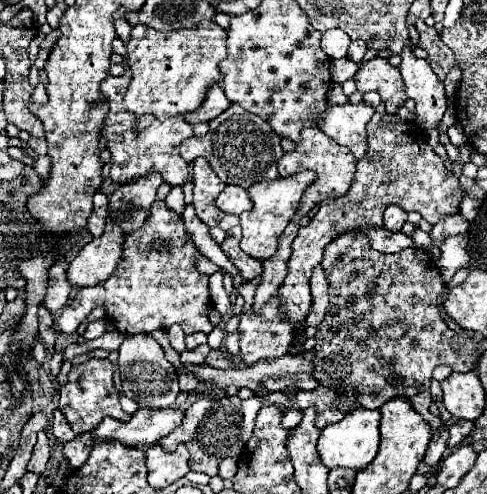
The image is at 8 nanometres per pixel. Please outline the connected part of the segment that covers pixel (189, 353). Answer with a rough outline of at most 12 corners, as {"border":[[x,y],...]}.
{"border":[[210,346],[184,350],[184,364],[204,364]]}

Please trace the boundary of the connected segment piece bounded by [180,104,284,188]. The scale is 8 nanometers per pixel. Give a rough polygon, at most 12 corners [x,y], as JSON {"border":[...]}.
{"border":[[240,104],[186,138],[224,184],[278,178],[280,136]]}

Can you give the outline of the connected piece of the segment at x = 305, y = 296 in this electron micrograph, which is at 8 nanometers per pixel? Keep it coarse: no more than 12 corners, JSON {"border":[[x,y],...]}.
{"border":[[386,114],[348,196],[292,242],[282,310],[300,328],[312,268],[342,232],[384,226],[390,204],[436,224],[462,188],[424,130]]}

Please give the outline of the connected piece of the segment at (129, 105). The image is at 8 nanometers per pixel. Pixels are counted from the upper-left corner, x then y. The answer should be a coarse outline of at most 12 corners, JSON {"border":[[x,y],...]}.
{"border":[[134,26],[126,110],[192,112],[220,82],[226,30]]}

